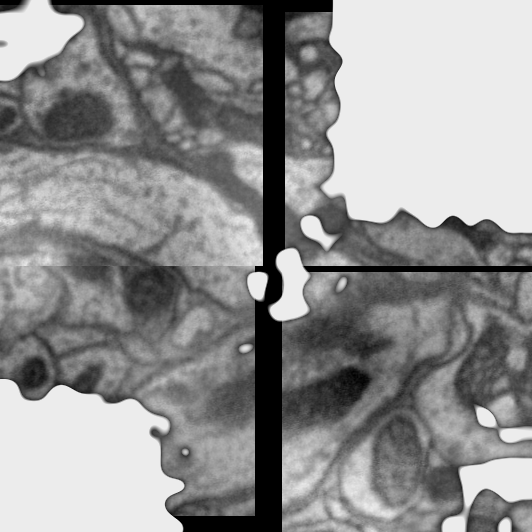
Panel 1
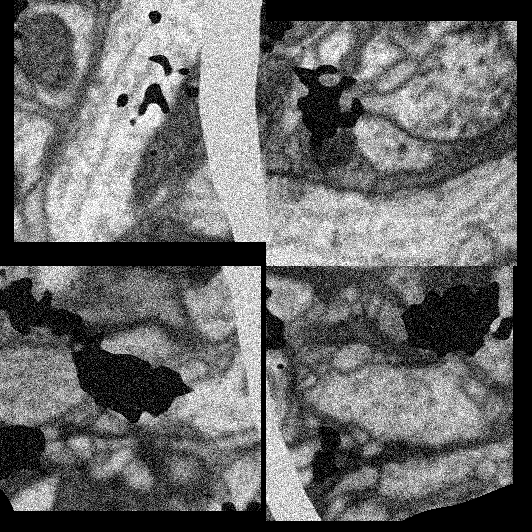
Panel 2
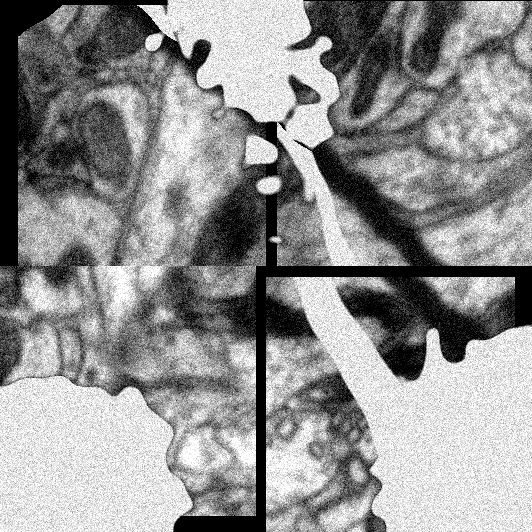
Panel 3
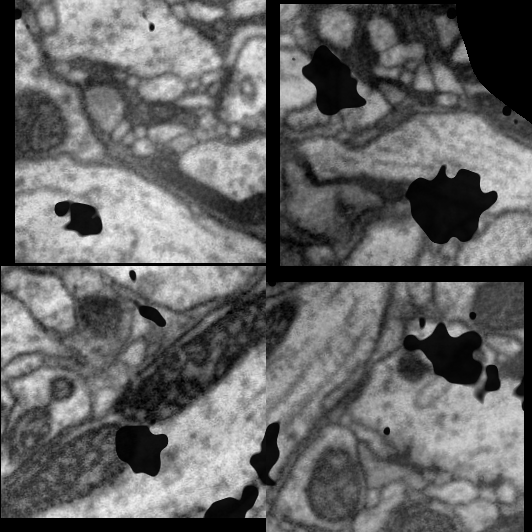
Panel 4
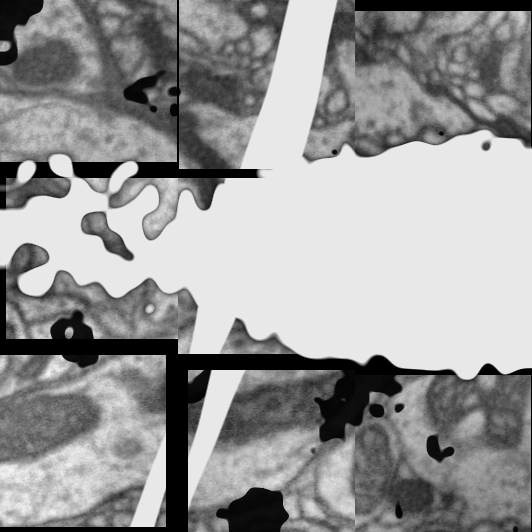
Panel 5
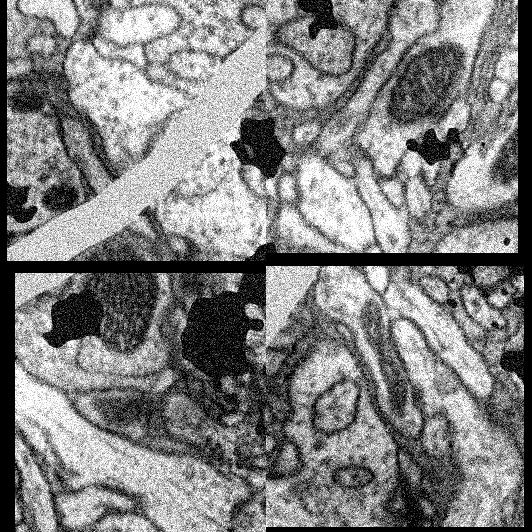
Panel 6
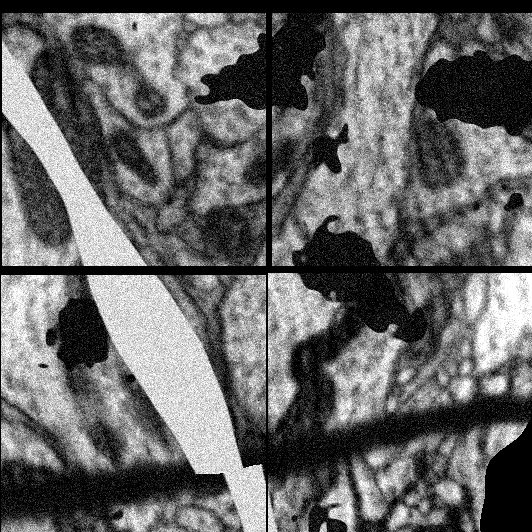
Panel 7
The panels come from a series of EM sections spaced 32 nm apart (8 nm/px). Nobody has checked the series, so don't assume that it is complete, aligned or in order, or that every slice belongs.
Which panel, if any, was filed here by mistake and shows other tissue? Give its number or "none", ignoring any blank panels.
6

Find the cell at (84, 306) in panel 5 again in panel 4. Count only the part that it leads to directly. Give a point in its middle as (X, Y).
(20, 366)

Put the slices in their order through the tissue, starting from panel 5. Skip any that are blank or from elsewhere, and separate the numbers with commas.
5, 1, 7, 3, 2, 4

